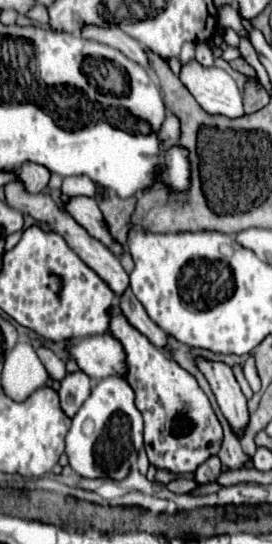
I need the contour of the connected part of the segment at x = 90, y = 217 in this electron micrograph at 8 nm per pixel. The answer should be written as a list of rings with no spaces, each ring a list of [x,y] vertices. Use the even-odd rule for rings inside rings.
[[[86,196],[70,198],[70,202],[66,204],[66,210],[72,214],[72,218],[78,224],[82,224],[90,232],[90,236],[94,236],[104,246],[108,246],[116,256],[124,254],[124,246],[110,236],[108,224],[104,222],[104,216],[102,216],[94,198],[86,198]]]

